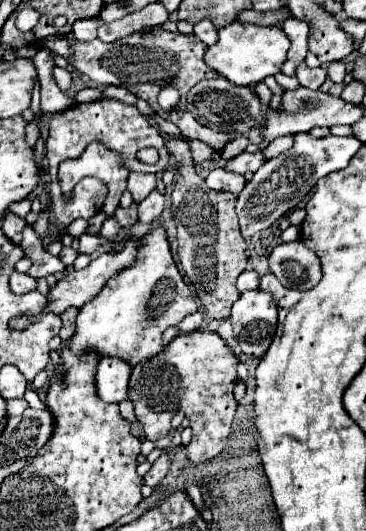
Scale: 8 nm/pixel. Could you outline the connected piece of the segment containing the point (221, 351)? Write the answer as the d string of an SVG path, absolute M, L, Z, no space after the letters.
M195 330L195 332L173 338L169 342L167 350L163 350L163 354L135 366L131 372L131 378L129 378L127 394L135 406L137 420L145 428L145 438L151 442L157 442L159 438L167 436L169 428L171 428L171 418L177 412L185 412L185 418L189 420L189 426L193 430L191 444L195 444L195 442L199 444L199 456L191 456L191 462L199 464L199 462L215 458L225 448L225 440L227 440L227 434L229 434L229 428L233 422L233 414L237 408L237 402L233 398L233 388L237 382L237 362L239 360L235 356L235 352L225 346L225 342L221 340L219 334Z

